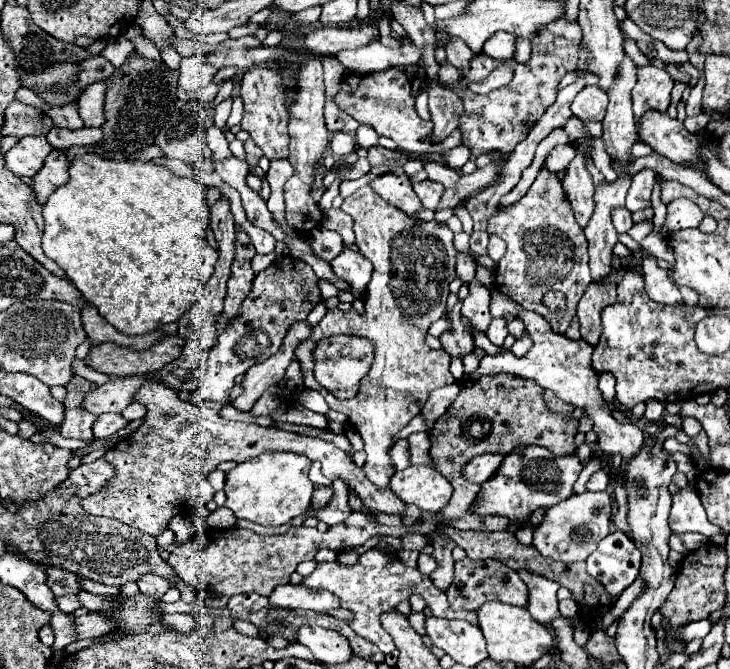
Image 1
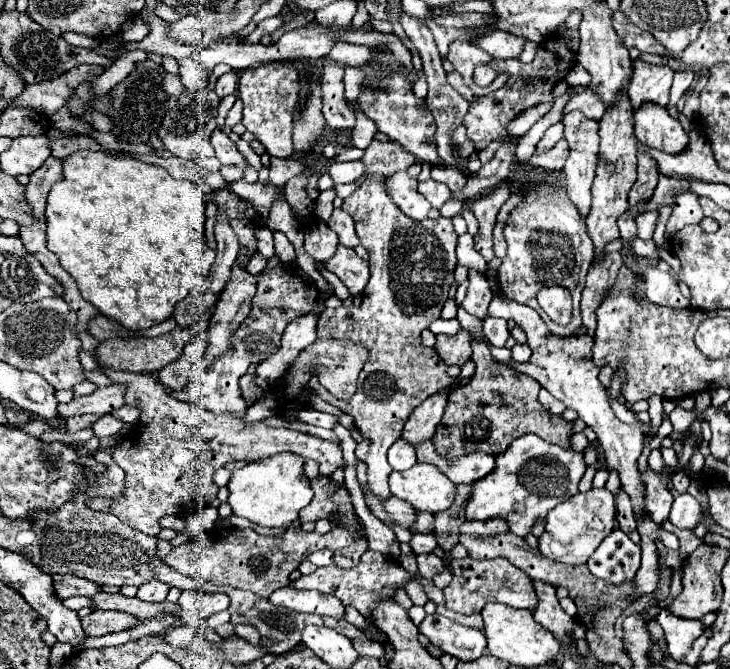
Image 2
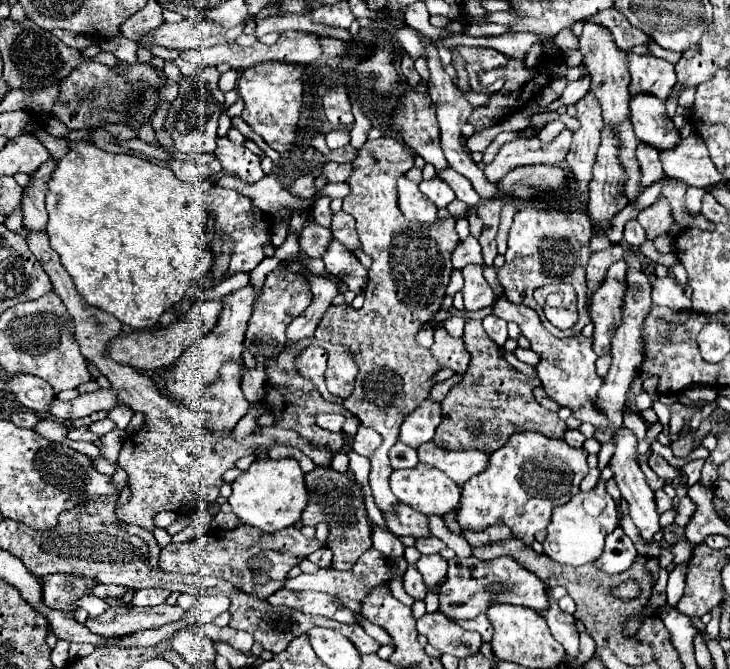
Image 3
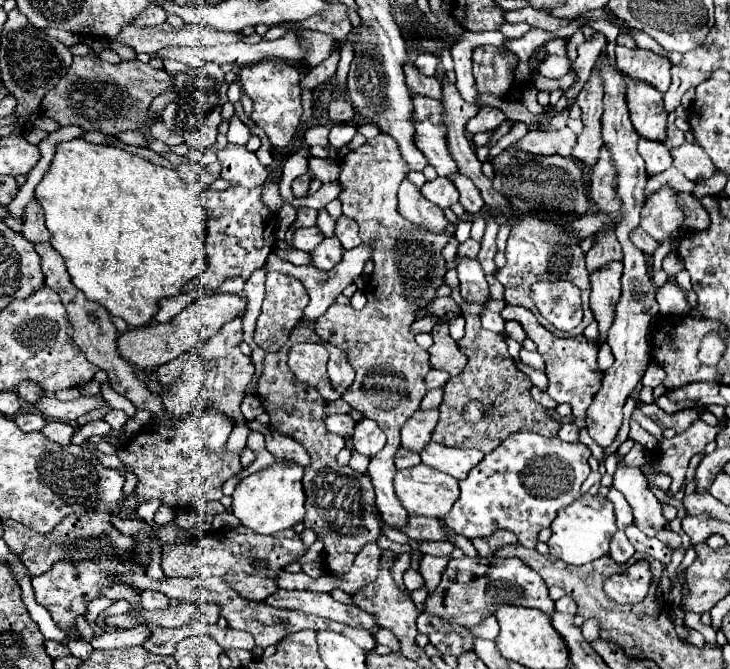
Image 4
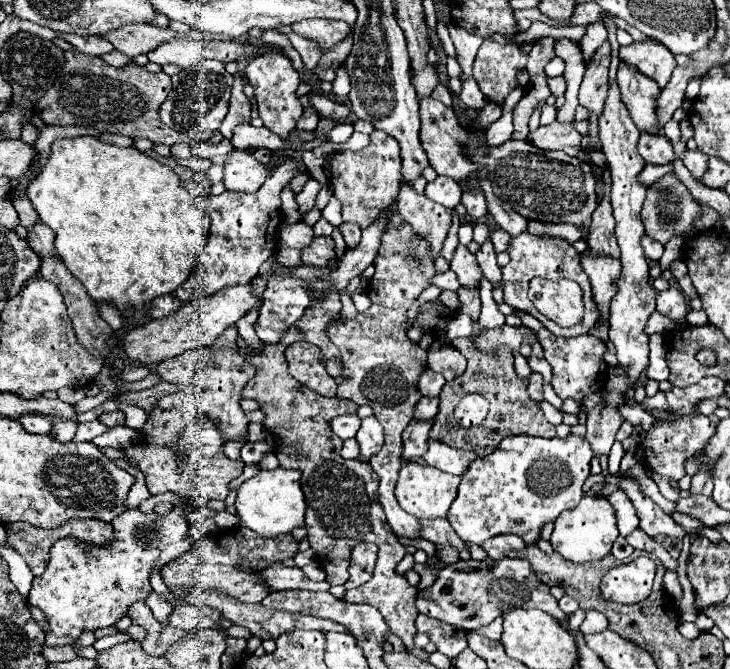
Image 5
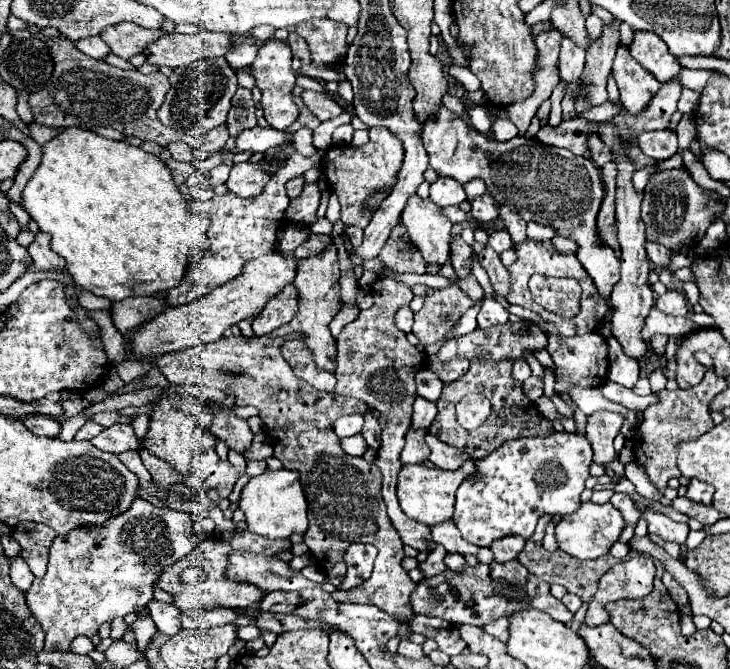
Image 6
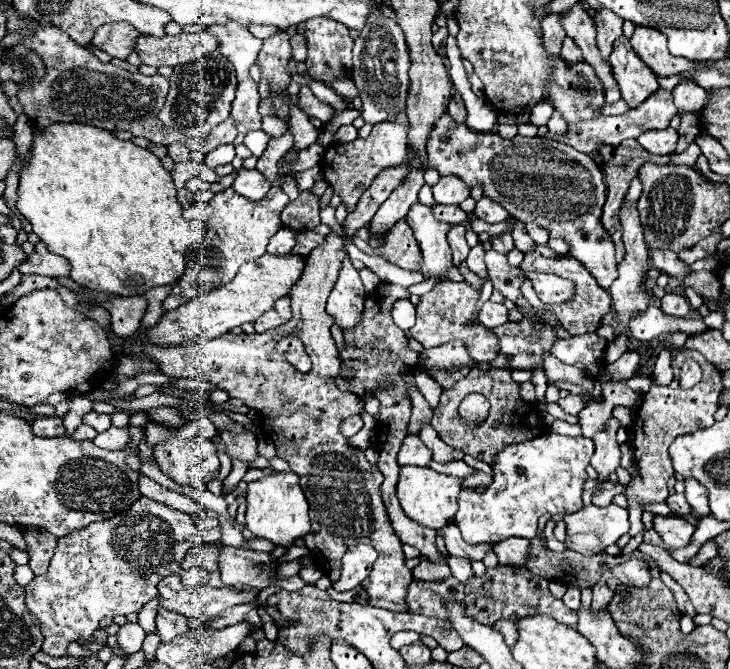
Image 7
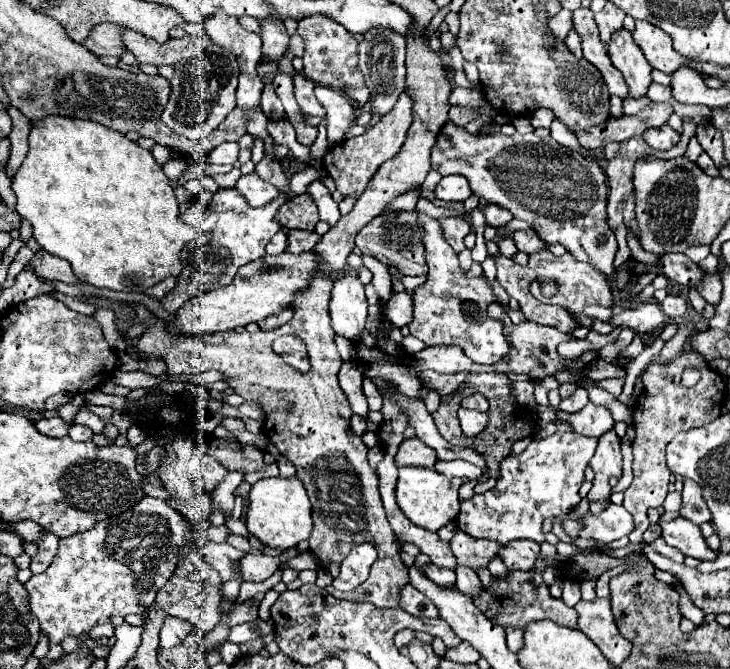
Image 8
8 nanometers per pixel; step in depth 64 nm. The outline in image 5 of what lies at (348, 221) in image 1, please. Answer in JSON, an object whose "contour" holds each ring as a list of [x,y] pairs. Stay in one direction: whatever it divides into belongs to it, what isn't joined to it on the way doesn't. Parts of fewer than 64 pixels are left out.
{"contour":[[[342,222],[342,224],[340,224],[340,230],[342,230],[342,236],[344,236],[348,248],[354,248],[354,246],[360,242],[360,228],[358,228],[356,224]]]}

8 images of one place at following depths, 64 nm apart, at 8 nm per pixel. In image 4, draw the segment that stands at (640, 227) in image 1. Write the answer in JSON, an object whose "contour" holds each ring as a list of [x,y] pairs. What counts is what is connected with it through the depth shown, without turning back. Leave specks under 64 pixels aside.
{"contour":[[[664,186],[650,194],[642,208],[640,226],[658,242],[670,238],[686,220],[684,208],[678,204],[678,194],[680,192],[676,188]]]}

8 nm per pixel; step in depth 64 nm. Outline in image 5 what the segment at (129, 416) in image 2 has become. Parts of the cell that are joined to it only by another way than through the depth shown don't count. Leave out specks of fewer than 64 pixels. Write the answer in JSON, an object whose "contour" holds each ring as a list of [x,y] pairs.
{"contour":[[[116,410],[116,412],[104,412],[104,414],[100,414],[98,420],[102,424],[106,424],[108,428],[112,428],[112,426],[122,426],[126,422],[126,416],[124,416],[122,410]]]}

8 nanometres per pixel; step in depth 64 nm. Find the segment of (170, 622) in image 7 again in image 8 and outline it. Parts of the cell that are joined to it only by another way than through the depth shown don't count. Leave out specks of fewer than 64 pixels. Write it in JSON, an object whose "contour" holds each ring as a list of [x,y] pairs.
{"contour":[[[170,616],[170,618],[164,622],[164,628],[160,630],[160,646],[166,648],[166,650],[170,650],[170,648],[182,644],[184,638],[186,638],[186,634],[188,634],[190,630],[192,630],[192,626],[190,626],[188,622]]]}

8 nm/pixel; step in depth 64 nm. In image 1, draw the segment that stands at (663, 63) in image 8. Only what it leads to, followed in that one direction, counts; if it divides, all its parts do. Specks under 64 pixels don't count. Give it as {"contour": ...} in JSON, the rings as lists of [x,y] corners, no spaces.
{"contour":[[[638,66],[636,86],[632,88],[632,109],[636,122],[650,108],[666,112],[666,108],[670,106],[672,86],[674,80],[670,78],[668,70],[660,70],[654,66]]]}

